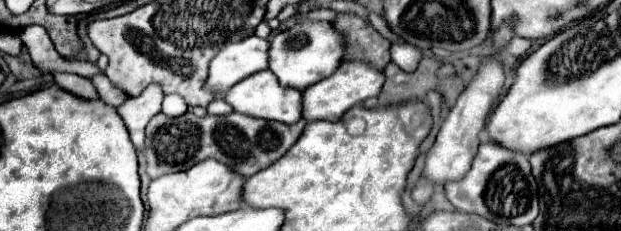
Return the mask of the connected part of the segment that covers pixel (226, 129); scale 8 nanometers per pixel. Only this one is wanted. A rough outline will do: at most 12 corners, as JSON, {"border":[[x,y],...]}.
{"border":[[242,113],[146,127],[148,175],[216,159],[244,177],[286,155],[306,121]]}

